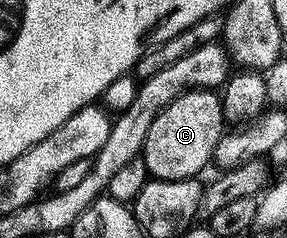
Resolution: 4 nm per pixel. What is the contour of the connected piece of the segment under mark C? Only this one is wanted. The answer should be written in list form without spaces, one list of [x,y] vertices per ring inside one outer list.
[[[189,90],[170,102],[146,134],[143,158],[149,177],[158,180],[182,180],[199,177],[207,164],[213,163],[212,155],[221,136],[226,131],[226,119],[221,97],[212,90]]]

